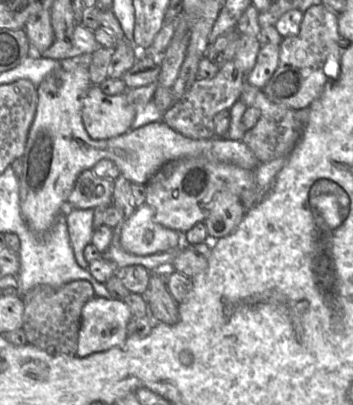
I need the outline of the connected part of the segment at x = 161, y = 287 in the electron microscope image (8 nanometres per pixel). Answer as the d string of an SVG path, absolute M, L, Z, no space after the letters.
M165 271L150 274L148 287L143 296L148 305L148 317L154 323L173 325L179 320L178 303L166 288L164 274Z

